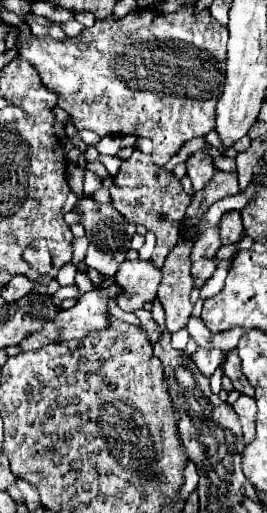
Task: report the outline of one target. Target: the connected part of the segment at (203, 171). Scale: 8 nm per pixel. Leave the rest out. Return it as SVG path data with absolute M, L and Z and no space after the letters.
M206 150L194 152L186 160L186 166L188 166L188 176L192 180L194 192L200 192L214 176L214 164L212 164L212 158L206 154Z

